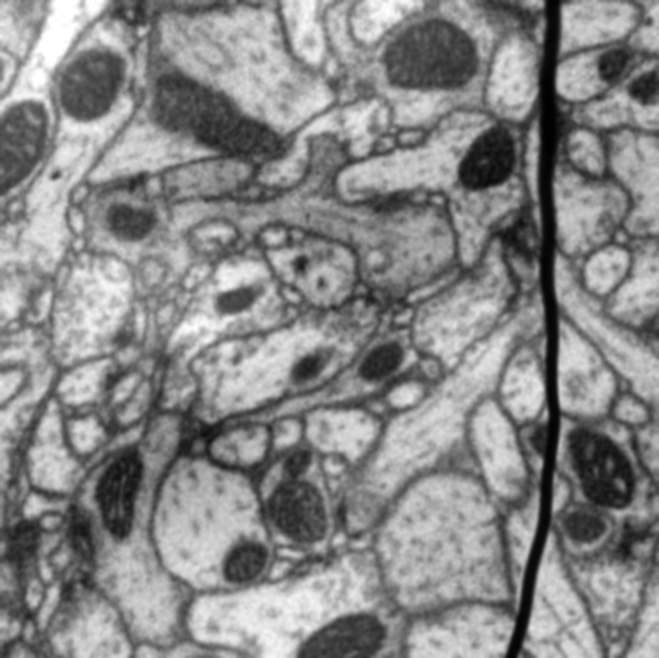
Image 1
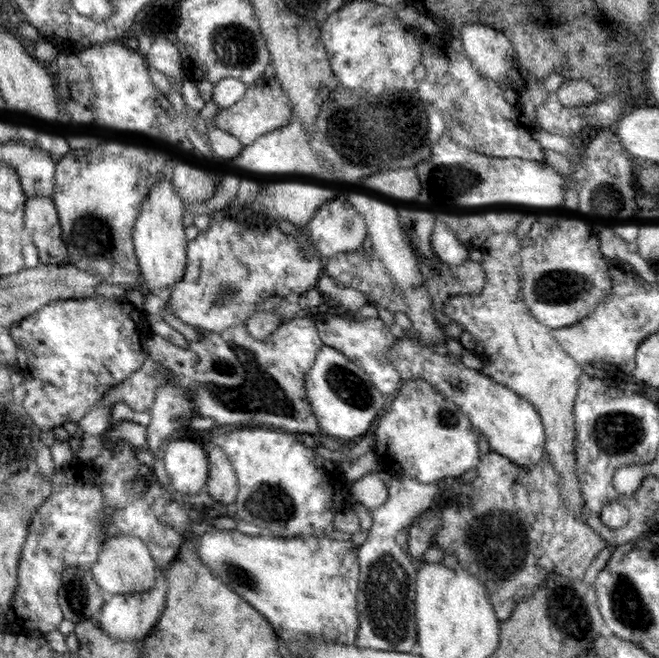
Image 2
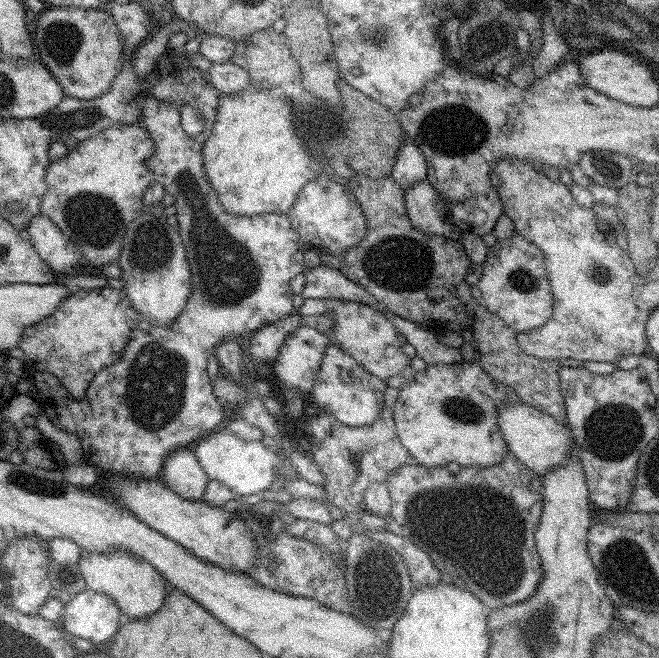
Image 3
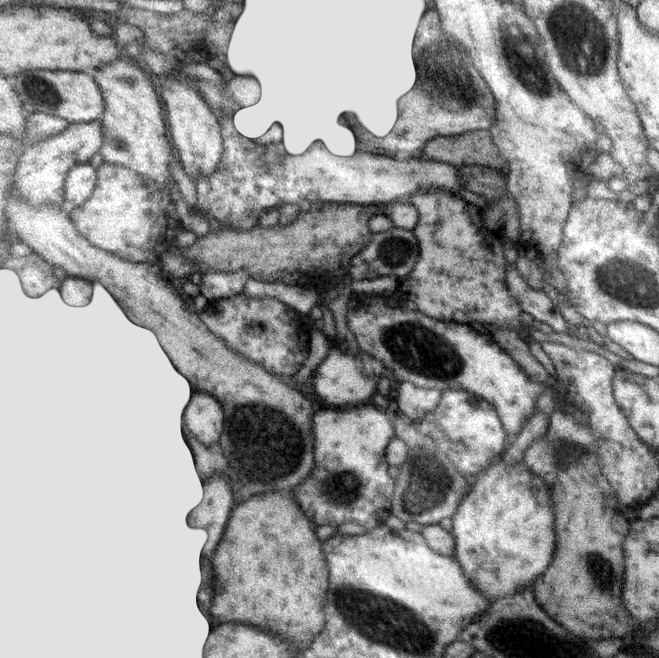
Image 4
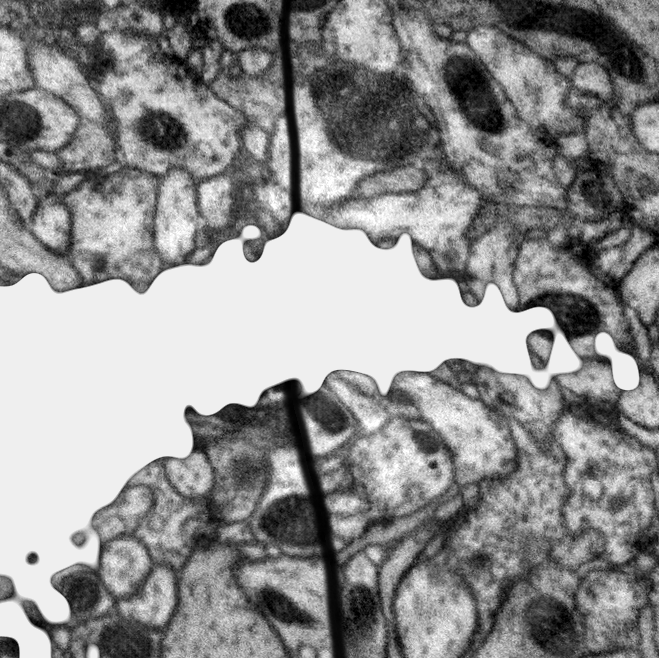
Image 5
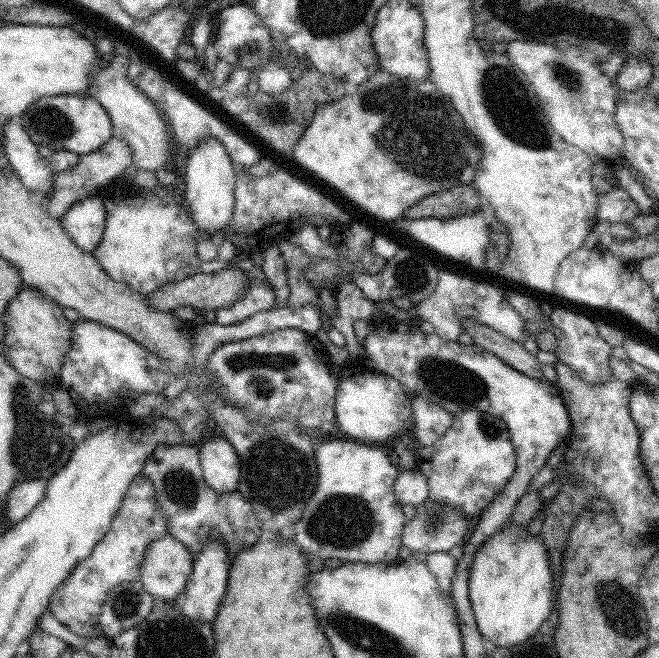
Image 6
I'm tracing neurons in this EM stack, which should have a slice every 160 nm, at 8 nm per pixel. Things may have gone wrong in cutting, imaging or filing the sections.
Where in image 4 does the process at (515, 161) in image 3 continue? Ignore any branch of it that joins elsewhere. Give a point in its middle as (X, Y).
(643, 344)

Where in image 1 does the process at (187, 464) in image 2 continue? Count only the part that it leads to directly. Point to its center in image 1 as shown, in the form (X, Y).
(522, 393)

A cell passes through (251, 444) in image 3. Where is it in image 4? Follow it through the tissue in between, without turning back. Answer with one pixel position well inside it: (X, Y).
(352, 483)

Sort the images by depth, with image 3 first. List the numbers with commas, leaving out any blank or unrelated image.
3, 2, 5, 6, 4, 1

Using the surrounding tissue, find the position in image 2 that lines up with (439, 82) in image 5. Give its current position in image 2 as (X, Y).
(448, 90)

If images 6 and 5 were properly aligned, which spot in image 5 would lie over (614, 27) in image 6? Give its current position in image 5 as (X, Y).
(587, 24)

